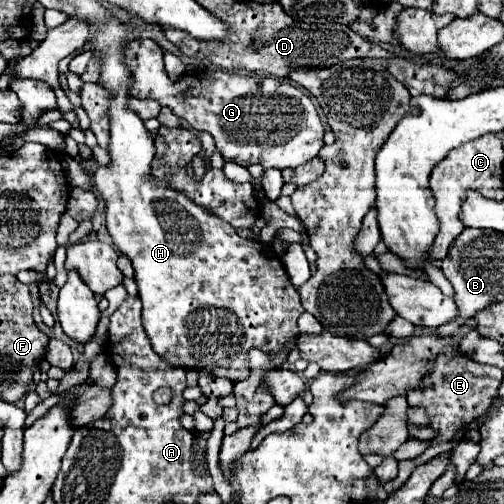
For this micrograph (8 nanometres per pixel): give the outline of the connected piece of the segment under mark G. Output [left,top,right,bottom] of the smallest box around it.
[126,38,324,168]

